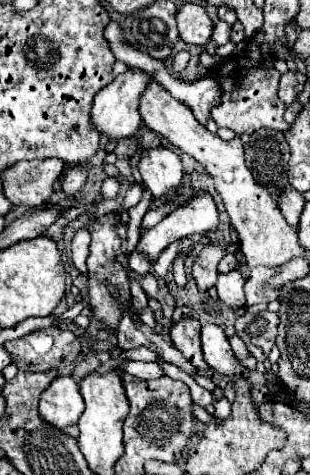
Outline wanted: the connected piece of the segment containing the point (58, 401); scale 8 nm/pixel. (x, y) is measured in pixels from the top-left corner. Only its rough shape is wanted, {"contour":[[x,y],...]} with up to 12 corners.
{"contour":[[71,375],[39,399],[39,415],[57,429],[75,425],[83,397]]}

